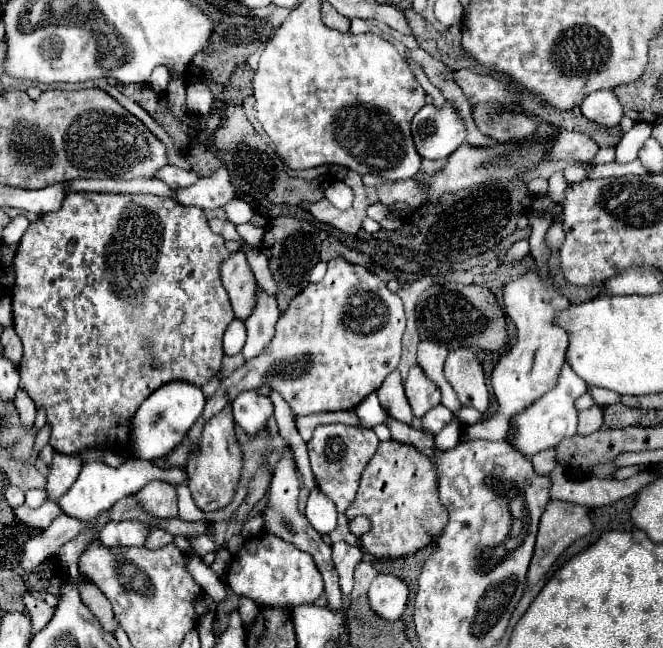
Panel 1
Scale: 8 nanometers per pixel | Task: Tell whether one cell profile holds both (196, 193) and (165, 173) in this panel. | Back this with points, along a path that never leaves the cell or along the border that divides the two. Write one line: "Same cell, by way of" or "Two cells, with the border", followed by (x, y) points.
Two cells, with the border (172, 189), (179, 189), (184, 188), (185, 186), (191, 186), (191, 184), (197, 182), (197, 180), (199, 180), (200, 177)

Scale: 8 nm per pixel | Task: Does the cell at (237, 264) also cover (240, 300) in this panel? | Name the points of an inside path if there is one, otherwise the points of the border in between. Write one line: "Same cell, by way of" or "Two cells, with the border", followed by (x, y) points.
Same cell, by way of (236, 280), (238, 293)

